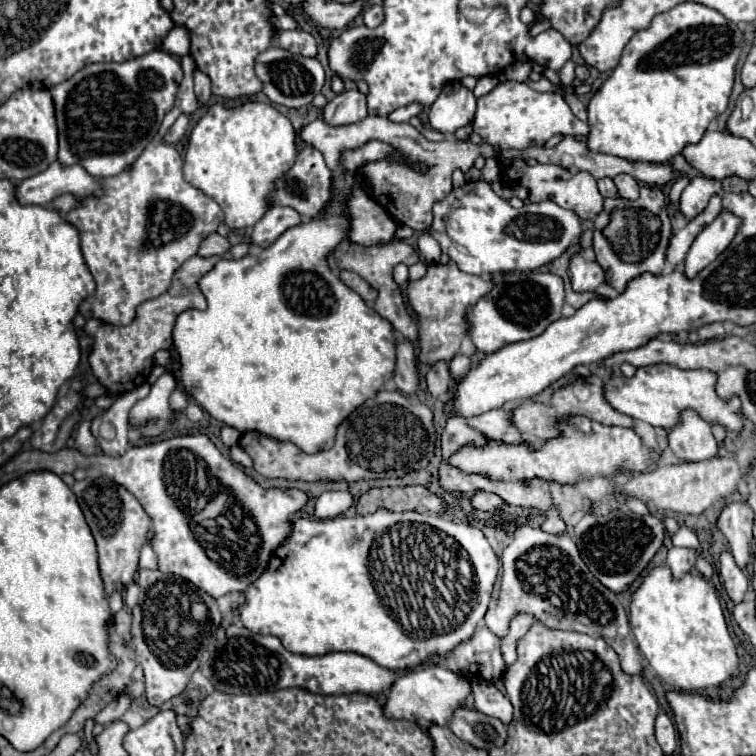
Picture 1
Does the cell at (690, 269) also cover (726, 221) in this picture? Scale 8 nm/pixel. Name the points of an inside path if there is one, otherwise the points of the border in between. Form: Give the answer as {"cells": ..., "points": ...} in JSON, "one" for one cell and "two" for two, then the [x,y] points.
{"cells":"one","points":[[693,262],[725,235]]}

